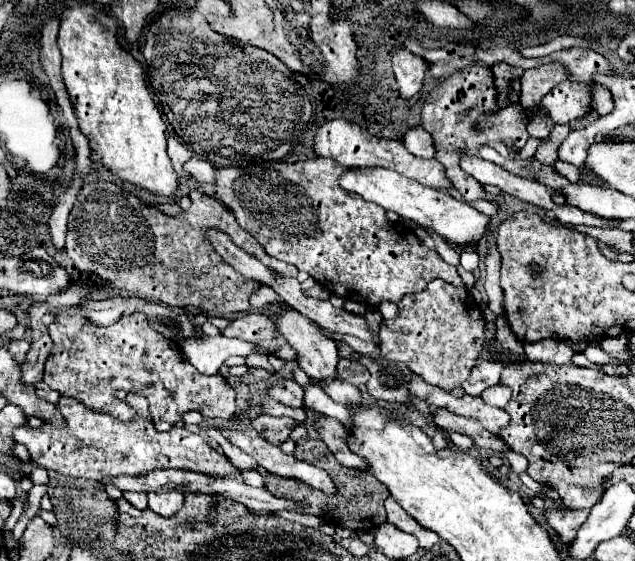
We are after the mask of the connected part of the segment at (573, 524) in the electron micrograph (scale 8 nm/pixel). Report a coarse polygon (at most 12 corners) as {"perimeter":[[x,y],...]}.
{"perimeter":[[545,510],[545,522],[559,540],[575,540],[589,510]]}

